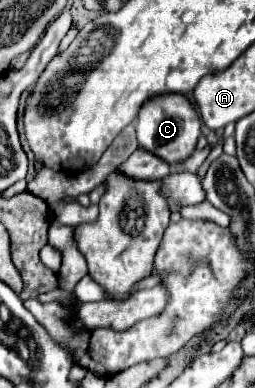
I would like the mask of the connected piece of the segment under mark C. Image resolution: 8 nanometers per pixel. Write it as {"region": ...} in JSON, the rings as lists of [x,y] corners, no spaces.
{"region":[[[165,94],[165,96],[151,98],[149,102],[143,104],[137,116],[139,146],[159,156],[167,164],[171,164],[171,168],[177,166],[181,160],[187,160],[193,154],[199,134],[201,134],[199,114],[193,110],[191,102],[181,94]]]}

